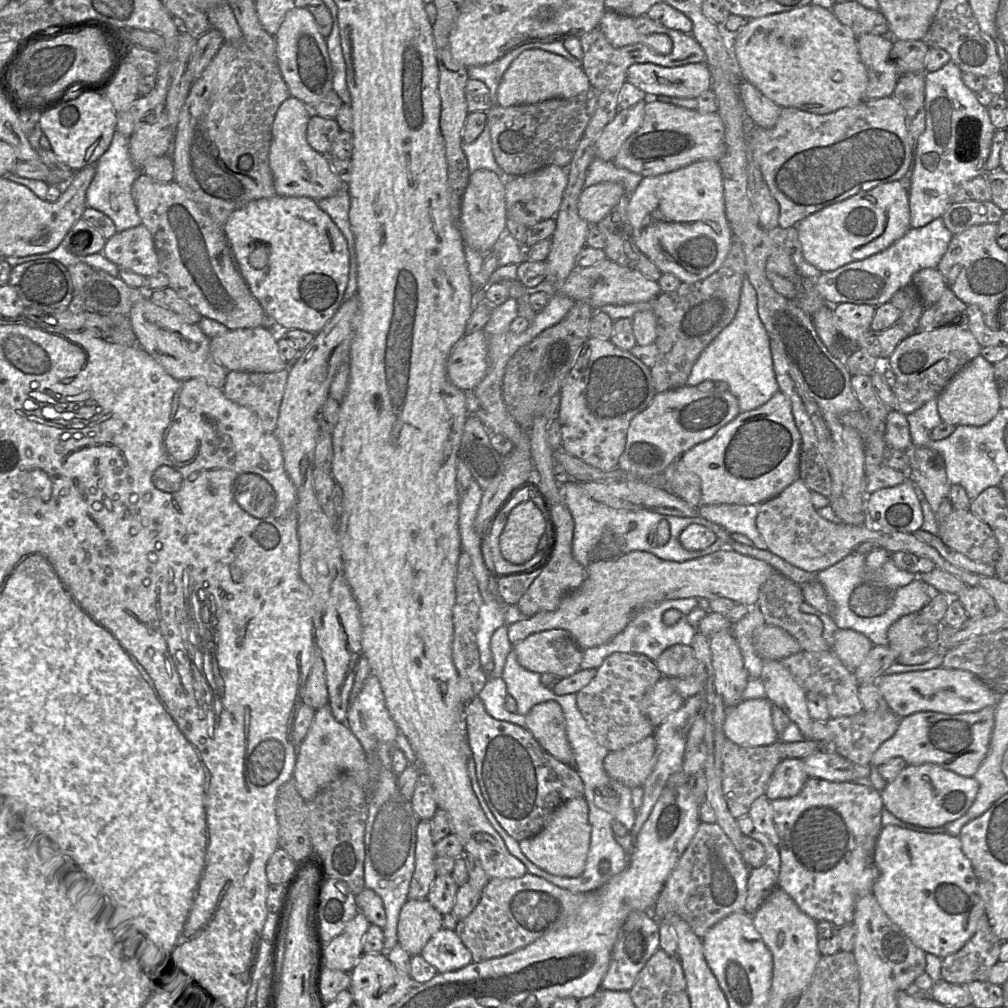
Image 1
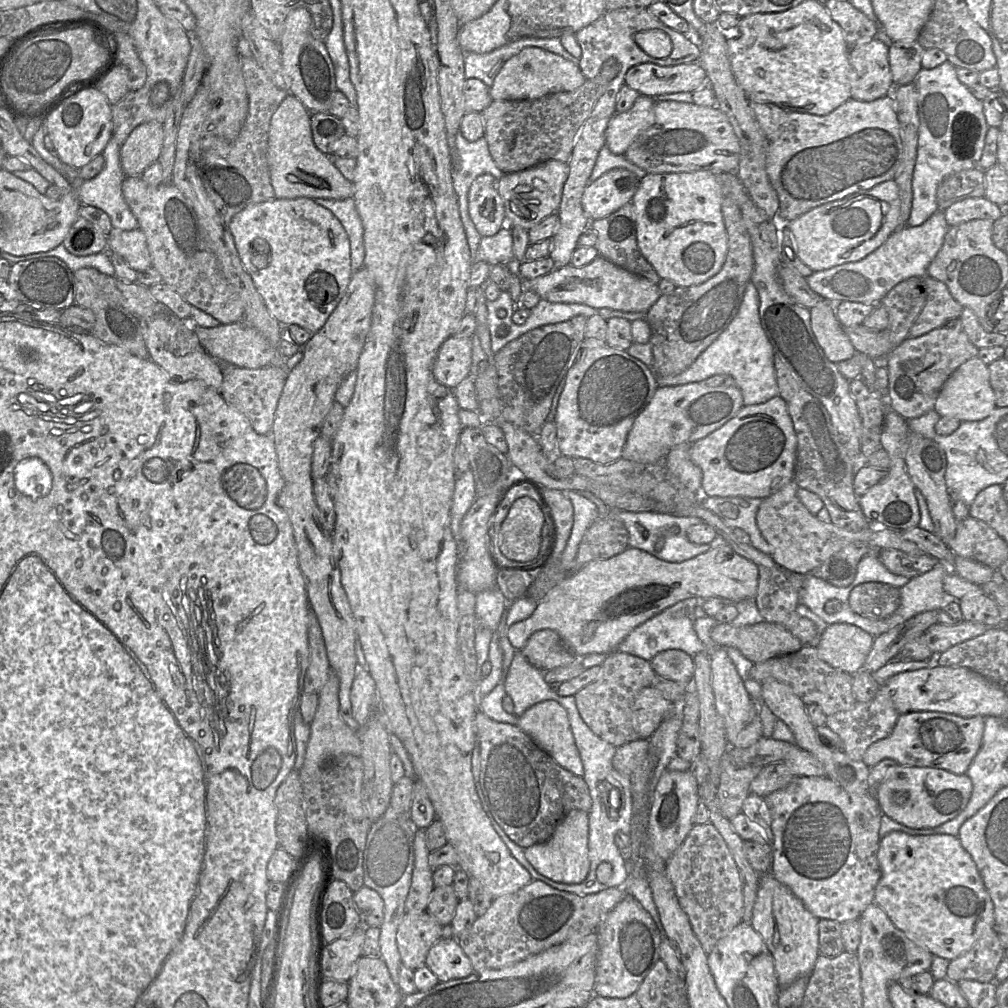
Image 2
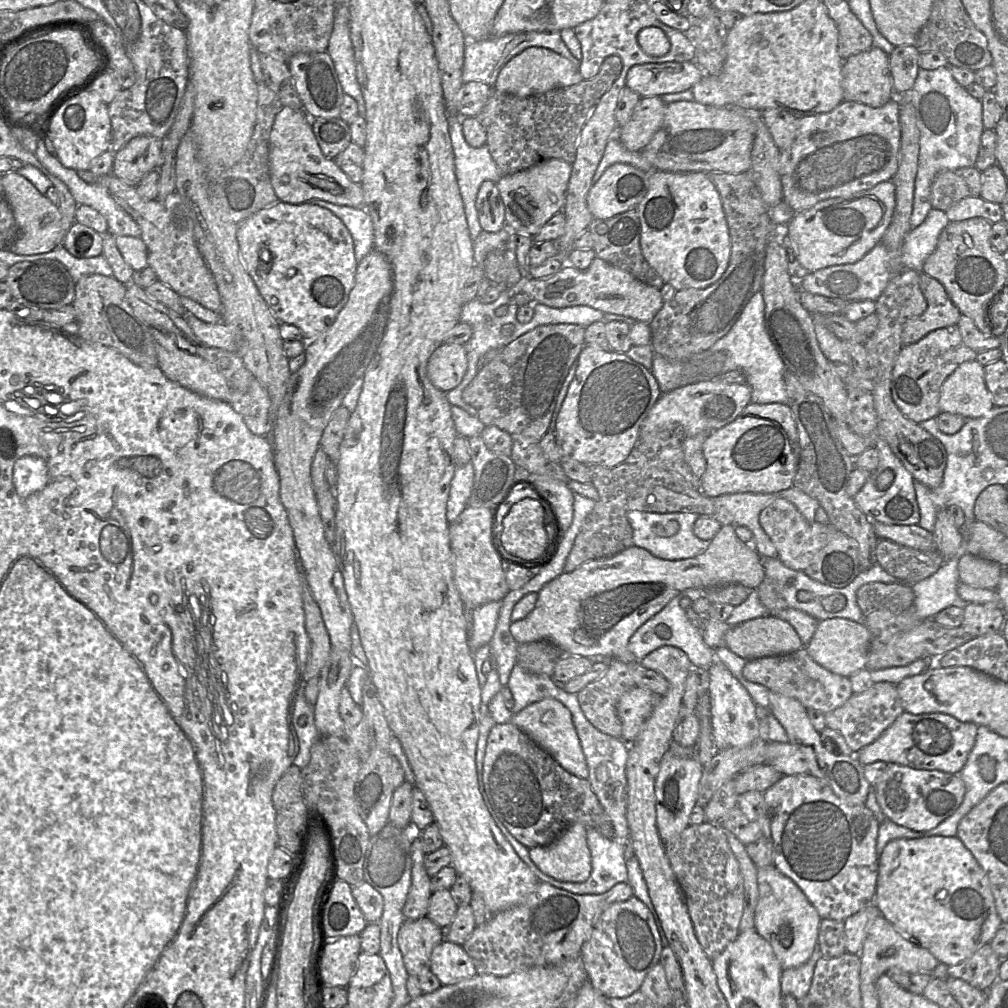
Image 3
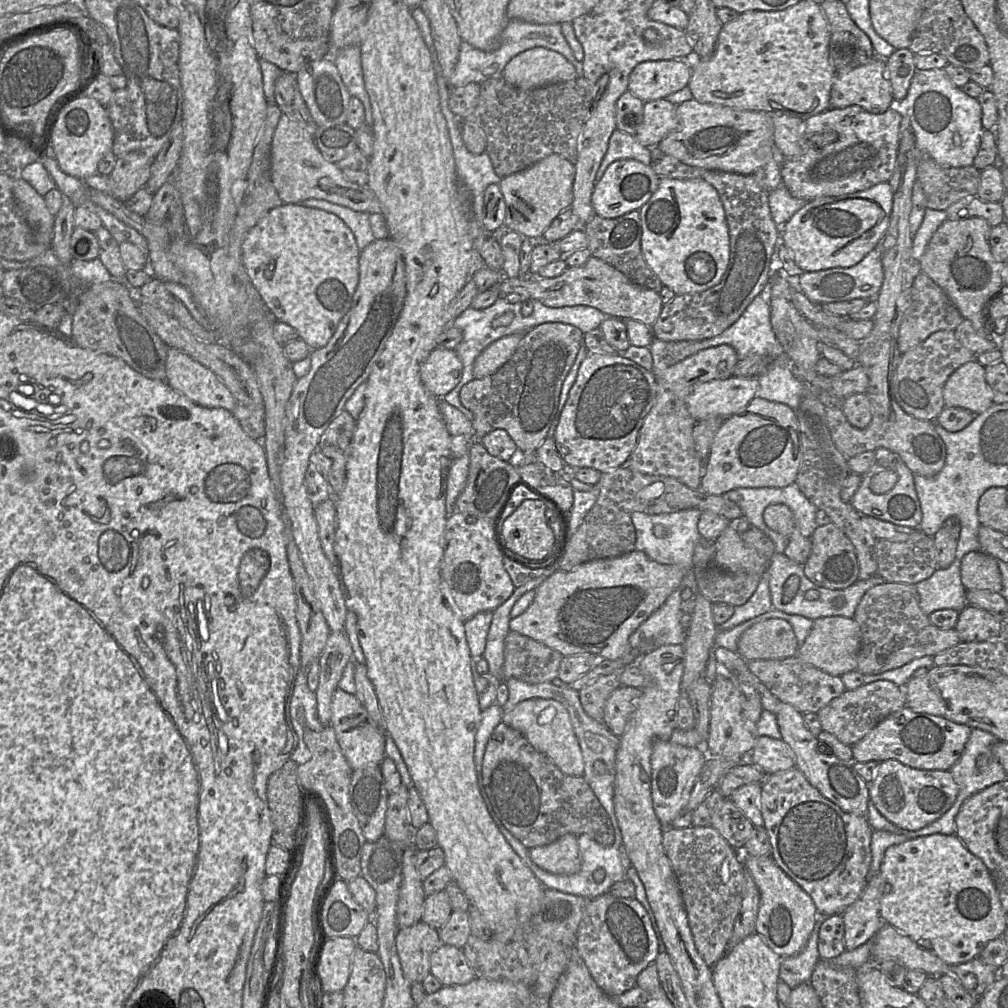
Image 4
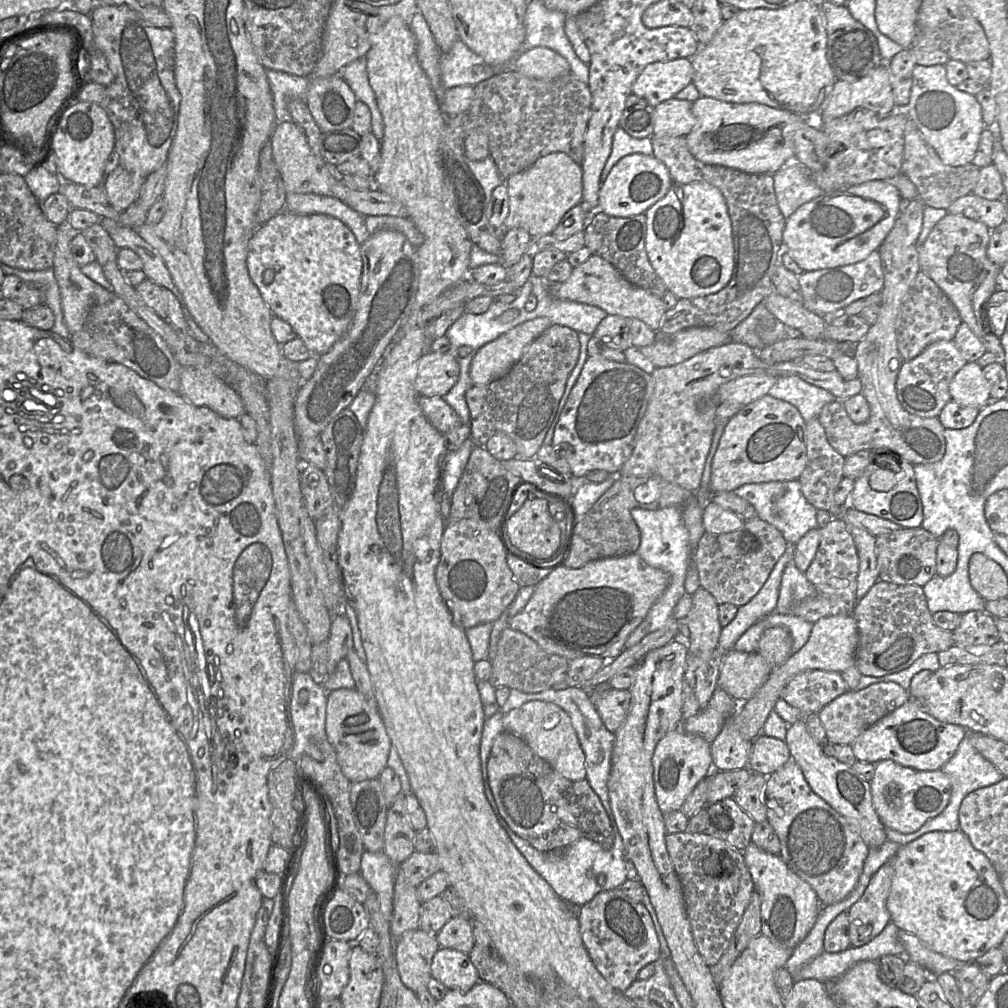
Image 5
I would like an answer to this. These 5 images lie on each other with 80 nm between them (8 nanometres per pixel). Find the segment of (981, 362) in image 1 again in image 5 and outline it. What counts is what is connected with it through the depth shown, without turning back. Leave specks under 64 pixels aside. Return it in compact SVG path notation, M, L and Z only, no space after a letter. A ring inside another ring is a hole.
M968 362L955 374L949 385L951 401L978 409L995 401L990 400L989 385L982 369L976 362Z

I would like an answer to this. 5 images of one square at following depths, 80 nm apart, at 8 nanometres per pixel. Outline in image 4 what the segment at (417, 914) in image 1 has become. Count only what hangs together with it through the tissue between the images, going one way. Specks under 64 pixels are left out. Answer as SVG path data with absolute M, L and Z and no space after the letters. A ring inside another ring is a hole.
M422 920L416 924L399 928L396 948L405 978L411 984L420 982L430 974L430 958L440 946L439 929Z

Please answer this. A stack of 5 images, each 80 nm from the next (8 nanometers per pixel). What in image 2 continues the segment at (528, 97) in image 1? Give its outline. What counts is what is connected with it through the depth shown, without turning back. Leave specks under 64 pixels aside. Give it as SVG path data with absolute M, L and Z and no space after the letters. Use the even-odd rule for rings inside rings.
M527 47L504 64L489 91L492 100L535 100L553 93L574 91L585 81L579 65L550 51Z

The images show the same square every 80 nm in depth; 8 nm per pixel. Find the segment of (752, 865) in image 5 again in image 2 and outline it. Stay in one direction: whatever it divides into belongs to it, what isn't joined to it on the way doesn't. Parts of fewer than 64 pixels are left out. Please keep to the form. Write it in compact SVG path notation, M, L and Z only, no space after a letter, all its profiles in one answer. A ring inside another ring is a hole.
M771 873L760 874L751 925L759 933L774 958L780 988L789 986L798 978L811 975L820 955L819 920Z

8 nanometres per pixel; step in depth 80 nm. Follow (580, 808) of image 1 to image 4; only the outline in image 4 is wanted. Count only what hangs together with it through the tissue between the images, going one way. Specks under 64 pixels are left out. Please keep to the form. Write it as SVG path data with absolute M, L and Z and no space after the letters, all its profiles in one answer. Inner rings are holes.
M565 834L549 845L529 849L530 858L538 867L552 874L576 874L582 866L577 837Z

